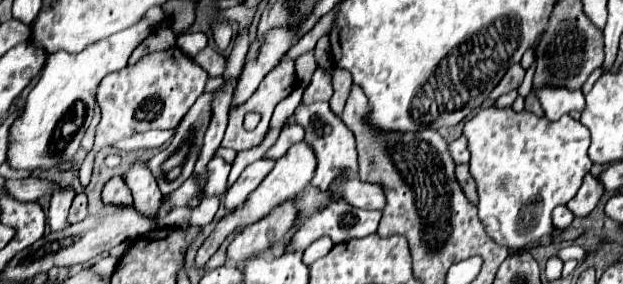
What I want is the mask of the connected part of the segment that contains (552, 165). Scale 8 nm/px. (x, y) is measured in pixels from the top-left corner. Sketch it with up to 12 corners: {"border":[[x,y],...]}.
{"border":[[569,115],[465,123],[479,219],[509,249],[549,235],[593,167]]}

